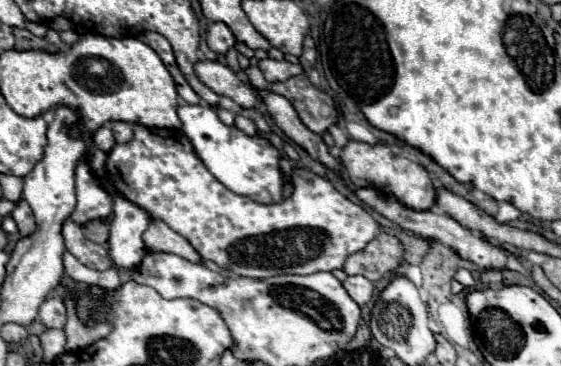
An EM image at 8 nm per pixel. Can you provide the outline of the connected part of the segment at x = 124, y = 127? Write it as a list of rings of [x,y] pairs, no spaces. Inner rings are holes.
[[[106,122],[114,132],[116,142],[128,142],[132,138],[132,124],[128,122]]]

